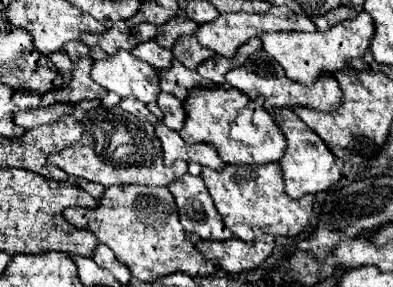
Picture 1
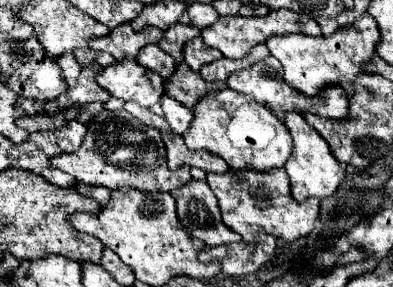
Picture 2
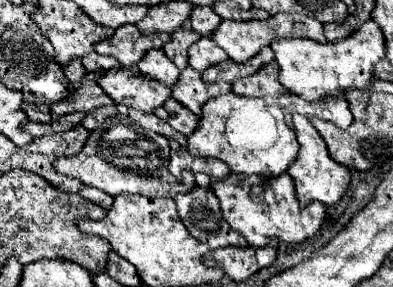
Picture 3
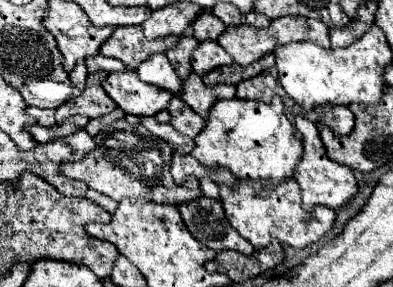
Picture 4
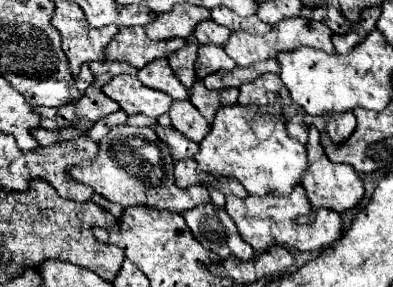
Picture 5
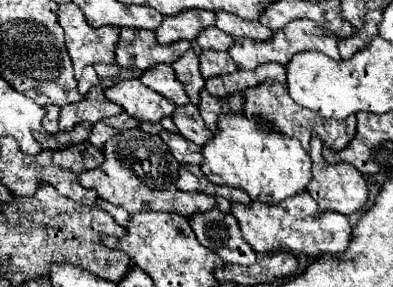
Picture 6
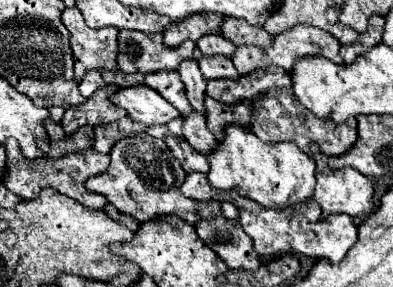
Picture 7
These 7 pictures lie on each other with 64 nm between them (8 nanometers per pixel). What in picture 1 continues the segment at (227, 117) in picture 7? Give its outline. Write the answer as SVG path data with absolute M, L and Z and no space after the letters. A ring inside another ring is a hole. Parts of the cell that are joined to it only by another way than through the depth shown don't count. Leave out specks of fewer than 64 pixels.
M174 60L174 64L168 72L160 72L160 88L164 92L170 92L172 96L176 96L178 100L186 102L194 90L202 88L202 84L194 80L194 74L188 68L184 68L184 64L180 64L180 60Z

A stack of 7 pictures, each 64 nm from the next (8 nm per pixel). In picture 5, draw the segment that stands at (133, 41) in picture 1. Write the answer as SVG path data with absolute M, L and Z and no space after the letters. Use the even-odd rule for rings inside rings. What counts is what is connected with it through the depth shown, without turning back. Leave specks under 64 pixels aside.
M142 26L122 27L119 28L112 44L108 46L108 60L128 62L136 68L144 68L152 60L170 58L184 44L186 44L184 38L154 42L146 36L145 28Z

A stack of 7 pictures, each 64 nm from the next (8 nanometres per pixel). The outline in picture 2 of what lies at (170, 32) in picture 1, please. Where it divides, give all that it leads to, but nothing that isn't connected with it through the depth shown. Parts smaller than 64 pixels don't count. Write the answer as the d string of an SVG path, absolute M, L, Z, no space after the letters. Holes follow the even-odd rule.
M180 22L180 24L174 24L172 28L168 28L164 32L164 38L160 40L160 48L166 54L170 54L176 64L182 64L184 62L184 52L182 52L184 50L184 44L188 40L196 38L196 36L200 36L198 28L192 28L192 24Z

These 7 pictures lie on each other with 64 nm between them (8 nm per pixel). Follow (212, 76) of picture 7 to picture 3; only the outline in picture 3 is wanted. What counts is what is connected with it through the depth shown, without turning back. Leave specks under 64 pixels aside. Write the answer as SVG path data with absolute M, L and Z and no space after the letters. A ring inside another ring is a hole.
M200 38L196 44L192 44L192 48L188 50L188 62L196 72L204 72L208 66L212 64L220 64L226 62L228 54L212 42L212 38Z

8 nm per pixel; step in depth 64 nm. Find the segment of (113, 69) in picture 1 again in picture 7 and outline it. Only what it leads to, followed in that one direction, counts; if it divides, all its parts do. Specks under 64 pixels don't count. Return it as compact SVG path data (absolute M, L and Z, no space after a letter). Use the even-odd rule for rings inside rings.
M146 84L124 88L110 100L112 104L124 108L134 122L142 122L146 126L168 124L170 120L180 116L180 112L172 108L172 104L168 104L156 90L148 88Z

